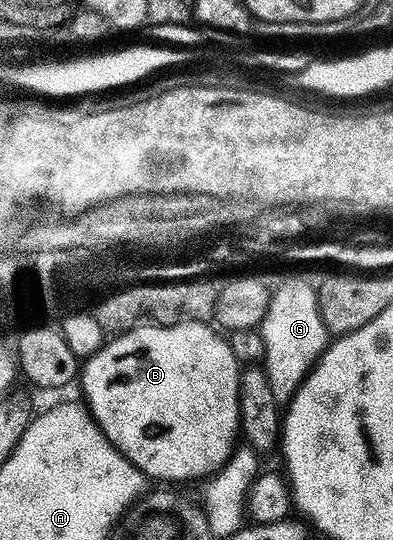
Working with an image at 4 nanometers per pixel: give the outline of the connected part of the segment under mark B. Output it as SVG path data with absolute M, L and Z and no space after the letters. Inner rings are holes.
M180 321L172 325L148 325L152 327L137 326L136 330L128 331L124 335L117 335L111 341L105 342L104 347L82 367L82 384L84 383L84 395L86 406L92 413L104 435L119 449L128 460L139 469L149 480L161 479L161 484L176 485L172 483L192 483L195 479L208 479L215 471L223 472L229 466L234 452L237 450L236 439L241 438L240 429L240 379L242 365L234 357L234 349L231 342L215 326L206 323L189 323Z

